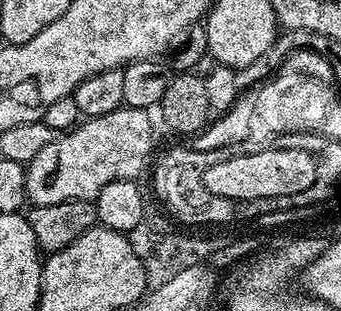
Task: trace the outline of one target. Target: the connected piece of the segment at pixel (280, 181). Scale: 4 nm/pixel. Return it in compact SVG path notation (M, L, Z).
M272 146L244 157L226 159L205 170L204 184L209 192L233 200L270 198L279 194L296 194L316 182L317 160L305 149L281 150Z

